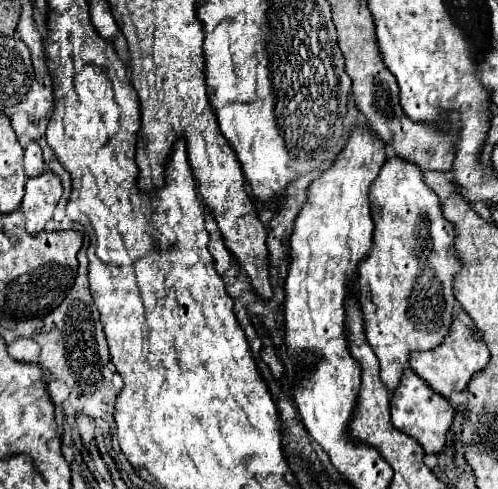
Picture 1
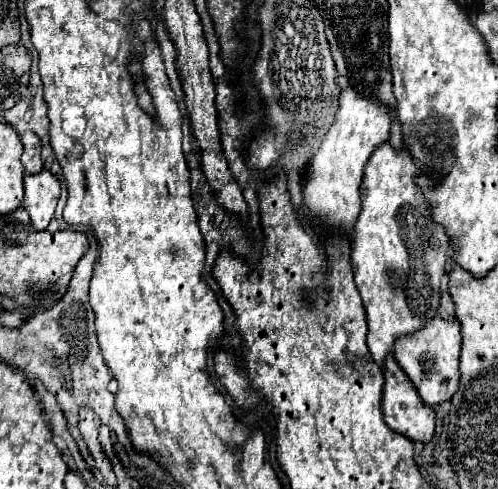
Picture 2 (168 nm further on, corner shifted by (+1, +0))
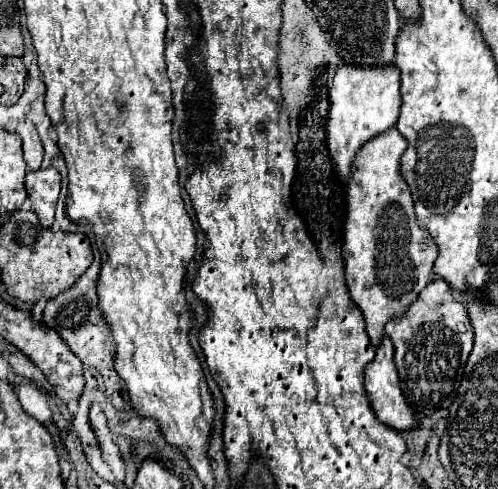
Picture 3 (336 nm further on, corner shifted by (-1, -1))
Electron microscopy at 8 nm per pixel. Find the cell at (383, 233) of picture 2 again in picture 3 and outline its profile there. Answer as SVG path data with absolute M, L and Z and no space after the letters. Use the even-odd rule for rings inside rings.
M397 127L367 141L353 161L347 191L347 219L343 233L345 279L353 301L365 315L367 335L379 347L387 321L399 319L419 293L431 283L437 247L425 229L415 223L415 209L409 185L401 173L401 155L407 141Z

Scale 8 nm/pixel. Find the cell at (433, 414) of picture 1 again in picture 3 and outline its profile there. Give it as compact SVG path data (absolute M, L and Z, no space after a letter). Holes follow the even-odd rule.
M385 337L377 349L377 355L373 359L371 365L367 365L365 369L365 389L367 389L367 395L371 399L371 407L375 411L375 415L385 423L389 425L391 429L403 433L403 431L411 431L411 429L417 429L419 427L419 421L413 413L413 409L407 405L405 397L403 397L403 391L399 387L399 375L397 375L397 369L395 369L395 361L393 361L393 345L389 341L389 337Z

